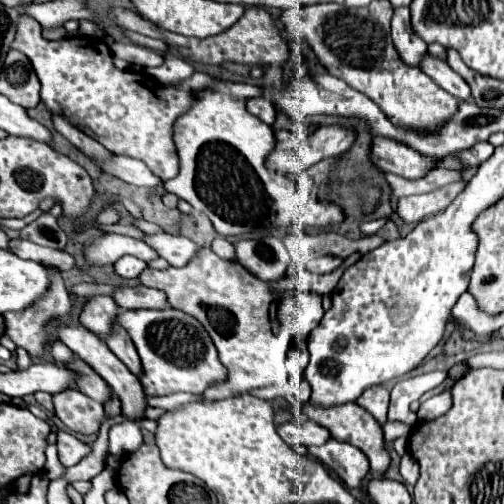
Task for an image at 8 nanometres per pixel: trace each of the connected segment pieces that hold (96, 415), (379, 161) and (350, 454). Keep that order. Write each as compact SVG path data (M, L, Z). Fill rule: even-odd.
M65 390L53 394L55 416L71 430L81 434L97 434L105 410L103 404L87 398L79 390Z
M375 136L371 160L385 172L393 172L407 180L419 180L437 166L439 158L419 154L417 150L411 150L407 144L393 138Z
M331 438L323 446L309 446L307 450L319 462L335 470L337 476L347 484L347 488L361 488L363 478L369 472L369 462L359 448Z

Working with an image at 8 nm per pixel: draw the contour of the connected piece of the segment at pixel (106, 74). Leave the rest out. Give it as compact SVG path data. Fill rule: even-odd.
M21 16L11 48L23 52L31 60L41 80L41 100L51 114L65 116L67 122L101 142L113 154L143 160L163 180L179 174L173 128L175 120L189 110L193 92L161 86L141 72L119 70L113 64L109 46L101 38L73 36L45 40L41 36L41 24L31 16Z

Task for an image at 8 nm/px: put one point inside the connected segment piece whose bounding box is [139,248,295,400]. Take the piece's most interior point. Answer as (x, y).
(239, 311)

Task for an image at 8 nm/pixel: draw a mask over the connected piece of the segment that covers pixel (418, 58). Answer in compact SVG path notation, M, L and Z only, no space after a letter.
M395 8L393 22L391 22L391 38L395 44L395 50L407 62L407 66L417 66L427 56L427 46L423 40L411 30L409 24L409 8Z

